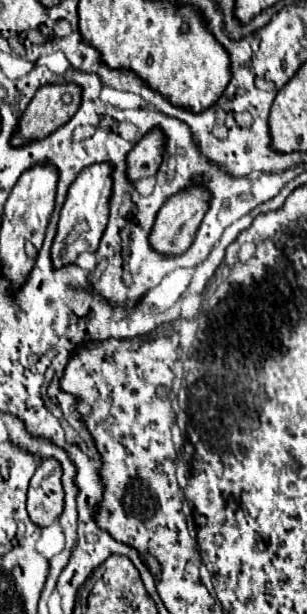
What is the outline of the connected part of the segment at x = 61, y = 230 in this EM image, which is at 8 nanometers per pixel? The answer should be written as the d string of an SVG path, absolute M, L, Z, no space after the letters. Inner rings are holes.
M97 162L97 164L91 164L87 168L83 168L75 182L71 184L69 192L67 192L67 200L61 208L61 218L59 218L59 228L57 228L57 236L55 236L55 242L53 242L53 264L57 268L65 266L65 264L71 264L77 260L77 256L85 250L89 252L95 252L97 250L97 244L103 236L103 230L107 226L107 220L109 220L109 200L111 200L111 194L113 194L113 166L109 162ZM79 220L87 220L89 224L89 230L79 234L79 238L73 242L73 244L65 244L65 238L67 234L71 232L71 228L79 222Z

